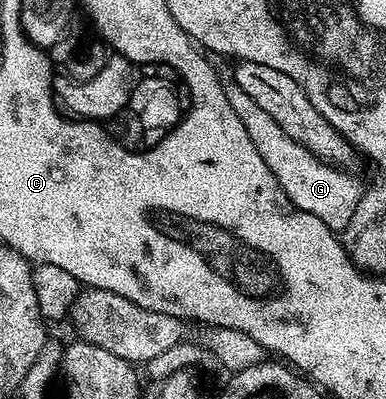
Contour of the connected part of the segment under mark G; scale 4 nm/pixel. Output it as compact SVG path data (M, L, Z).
M231 84L226 94L228 103L232 103L232 111L236 111L240 123L244 123L244 131L248 131L248 139L252 139L252 147L260 151L260 159L264 159L264 163L268 163L268 171L276 175L276 183L280 183L286 200L290 201L295 209L308 211L308 215L316 215L316 219L321 219L328 228L345 231L362 197L363 186L358 186L346 174L349 172L345 168L321 161L319 157L312 155L312 151L308 151L308 147L300 147L296 139L288 139L288 135L284 135L280 128L280 123L276 123L276 119L272 119L272 115L268 115L264 107L244 95L238 85Z

